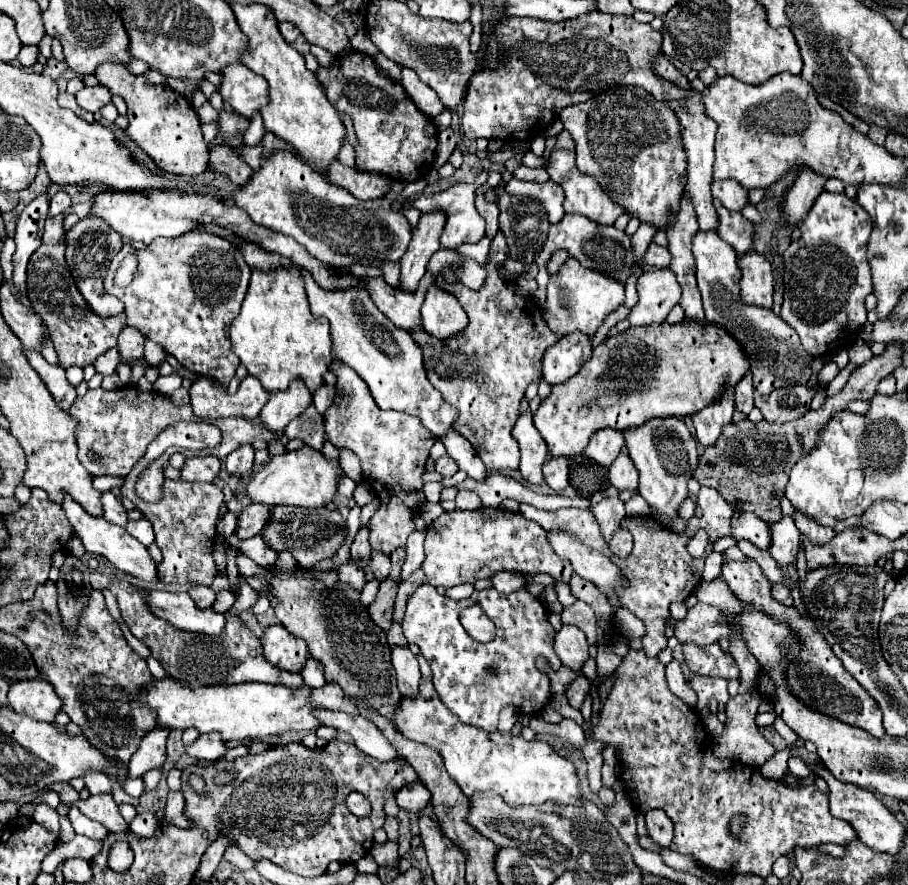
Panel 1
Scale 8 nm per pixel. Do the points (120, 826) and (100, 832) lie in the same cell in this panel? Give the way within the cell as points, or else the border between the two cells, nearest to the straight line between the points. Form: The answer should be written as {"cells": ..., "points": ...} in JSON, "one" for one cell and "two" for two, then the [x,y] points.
{"cells":"two","points":[[68,816],[71,808],[77,807],[87,818],[96,820],[105,826],[108,833]]}

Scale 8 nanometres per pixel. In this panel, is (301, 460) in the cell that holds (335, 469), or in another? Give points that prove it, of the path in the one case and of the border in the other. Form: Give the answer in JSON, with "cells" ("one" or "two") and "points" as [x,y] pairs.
{"cells":"one","points":[[318,463]]}

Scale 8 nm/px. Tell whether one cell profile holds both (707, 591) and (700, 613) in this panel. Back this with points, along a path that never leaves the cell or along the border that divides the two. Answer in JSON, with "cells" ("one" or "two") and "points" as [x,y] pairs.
{"cells":"two","points":[[698,603],[707,603],[716,606],[725,615],[725,618],[727,619],[728,623],[731,624],[731,628],[733,629]]}

